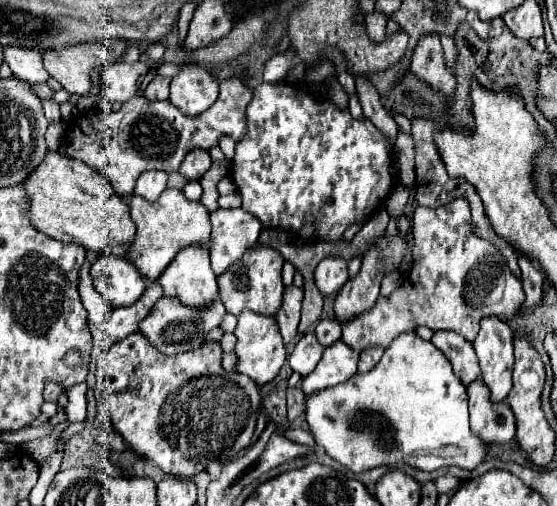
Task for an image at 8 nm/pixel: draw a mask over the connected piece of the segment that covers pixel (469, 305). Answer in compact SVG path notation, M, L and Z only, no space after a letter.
M459 198L441 208L417 208L411 232L413 266L409 282L404 282L390 296L379 296L373 310L343 324L343 342L355 350L373 346L387 348L401 332L413 332L419 326L431 330L453 330L473 342L479 332L479 320L497 316L509 322L525 302L521 282L509 272L507 262L493 244L473 234L467 200Z

